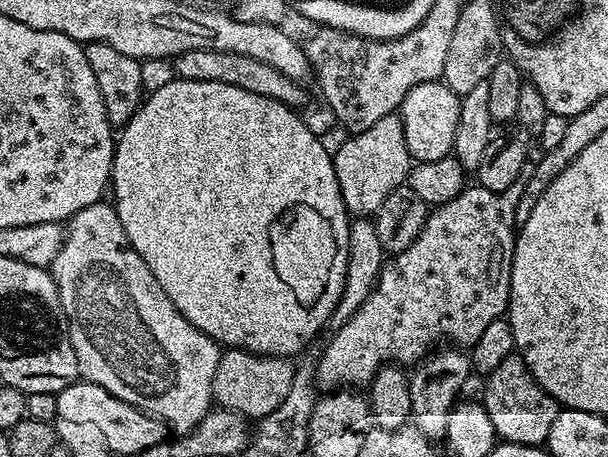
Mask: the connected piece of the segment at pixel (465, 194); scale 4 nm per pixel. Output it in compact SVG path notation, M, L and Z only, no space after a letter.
M528 171L521 172L517 181L511 186L507 186L507 190L502 192L492 192L480 186L467 186L458 196L451 198L451 202L436 205L430 211L423 230L419 230L419 238L415 238L415 242L411 242L411 246L407 246L407 250L390 255L386 259L385 265L381 267L377 284L371 290L367 302L363 302L363 306L359 306L359 310L355 310L353 317L346 320L344 324L336 329L337 333L330 338L329 345L321 352L321 357L316 357L315 379L322 389L341 390L346 386L368 385L372 381L374 374L384 365L390 362L398 366L416 365L425 359L430 349L440 345L442 342L448 342L453 346L472 346L475 342L479 342L479 337L483 335L483 330L487 330L487 326L491 326L491 322L500 320L506 315L509 306L509 291L511 290L513 241L515 239L515 229L519 224L516 220L515 210L519 203L519 198L523 195L523 186L527 185L528 177Z

